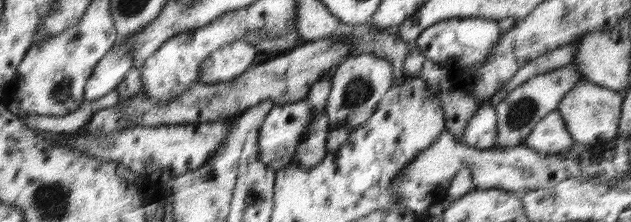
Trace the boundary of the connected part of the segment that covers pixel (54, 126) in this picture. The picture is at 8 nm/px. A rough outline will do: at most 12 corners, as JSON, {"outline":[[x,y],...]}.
{"outline":[[118,92],[83,101],[72,113],[18,115],[42,134],[80,131],[97,111],[117,105]]}

